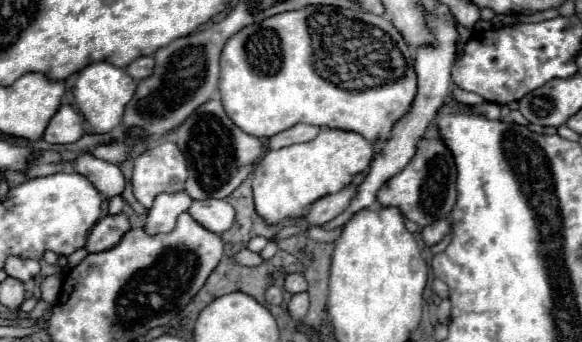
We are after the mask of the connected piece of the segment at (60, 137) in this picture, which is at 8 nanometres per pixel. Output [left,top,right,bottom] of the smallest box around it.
[44,104,84,144]

